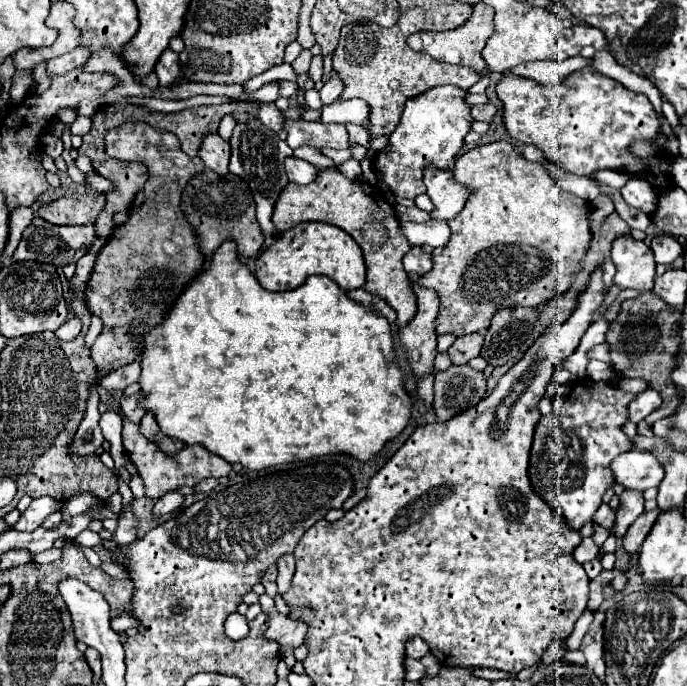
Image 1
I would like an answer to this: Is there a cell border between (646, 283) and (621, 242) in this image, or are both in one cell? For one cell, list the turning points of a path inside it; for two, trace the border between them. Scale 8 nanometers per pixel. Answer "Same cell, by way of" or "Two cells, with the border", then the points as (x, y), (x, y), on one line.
Same cell, by way of (620, 257)

